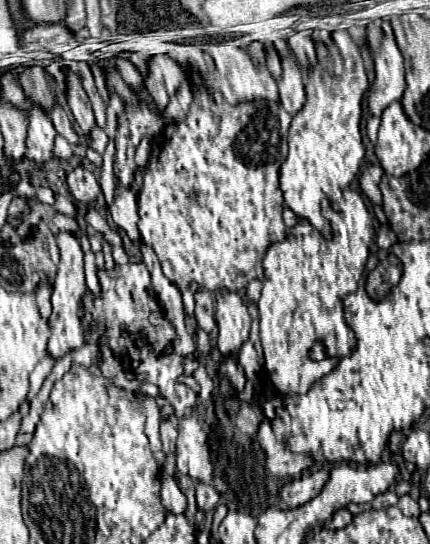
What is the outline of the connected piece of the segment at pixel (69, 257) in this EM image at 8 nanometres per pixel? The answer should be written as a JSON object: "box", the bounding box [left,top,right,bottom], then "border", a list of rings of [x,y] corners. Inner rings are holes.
{"box":[47,234,85,358],"border":[[[57,234],[57,246],[61,250],[61,262],[59,262],[59,272],[53,282],[53,292],[51,292],[51,306],[53,312],[49,316],[49,328],[51,328],[51,338],[47,344],[47,354],[51,358],[61,358],[71,350],[79,350],[85,344],[85,332],[83,332],[83,320],[79,316],[79,306],[85,296],[85,276],[83,276],[83,252],[79,246],[79,240],[73,234]]]}

